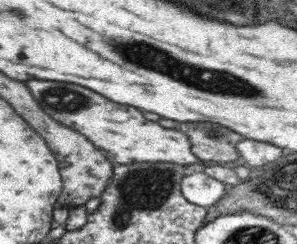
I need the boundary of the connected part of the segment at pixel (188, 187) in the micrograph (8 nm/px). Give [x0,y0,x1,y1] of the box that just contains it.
[181,171,227,209]

